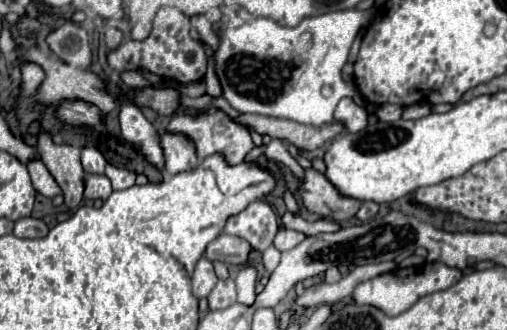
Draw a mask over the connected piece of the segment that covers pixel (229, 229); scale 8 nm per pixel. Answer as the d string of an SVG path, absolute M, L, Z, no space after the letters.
M256 200L250 202L242 212L230 216L224 232L240 236L248 240L254 250L264 252L278 232L278 218L266 202Z

